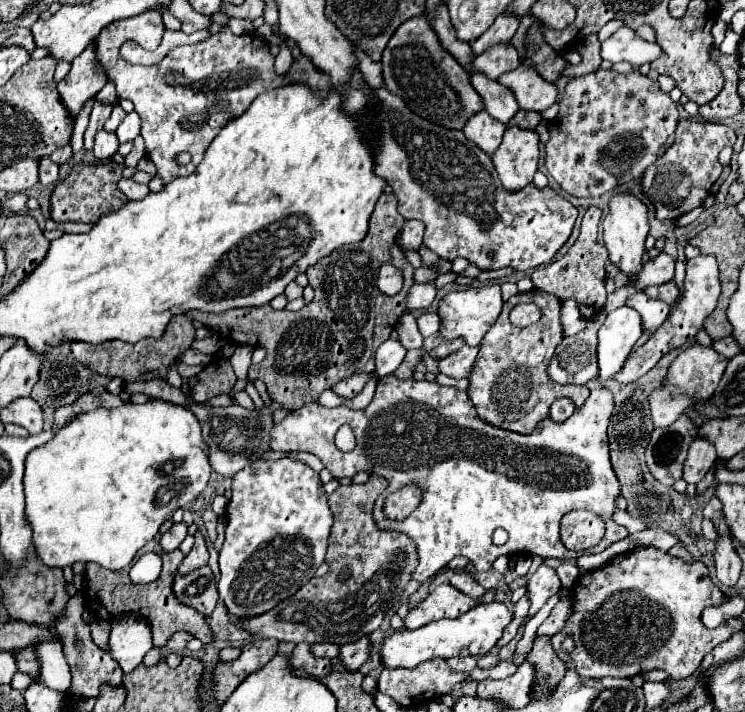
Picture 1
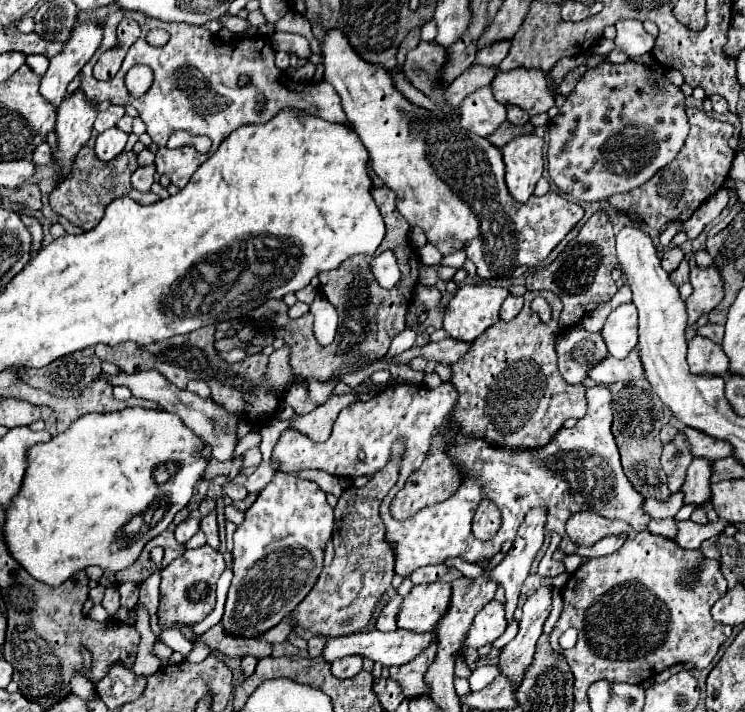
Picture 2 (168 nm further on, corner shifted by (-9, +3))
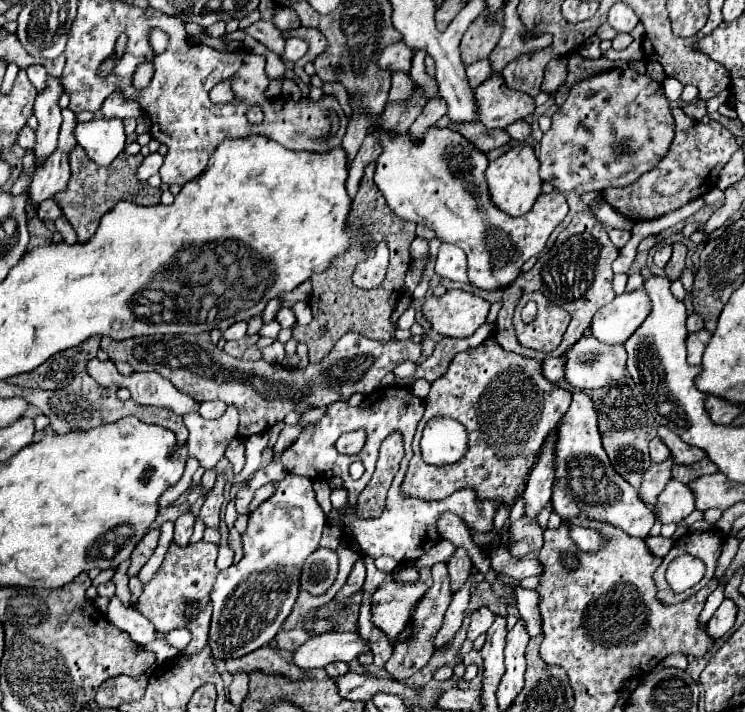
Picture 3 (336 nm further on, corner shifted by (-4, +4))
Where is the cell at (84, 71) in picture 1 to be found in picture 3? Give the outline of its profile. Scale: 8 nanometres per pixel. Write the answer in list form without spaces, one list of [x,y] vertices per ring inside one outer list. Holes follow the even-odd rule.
[[[62,109],[62,127],[60,127],[60,139],[56,153],[36,169],[32,185],[30,185],[30,197],[38,205],[44,199],[50,199],[54,193],[64,191],[70,179],[70,165],[68,165],[68,153],[76,147],[74,129],[78,125],[76,115],[70,109]]]

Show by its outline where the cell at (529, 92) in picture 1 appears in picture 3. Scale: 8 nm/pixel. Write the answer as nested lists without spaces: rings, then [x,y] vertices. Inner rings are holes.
[[[494,73],[480,87],[476,87],[478,121],[488,129],[504,129],[516,119],[534,113],[536,103],[528,93],[516,93],[504,85],[504,79]]]

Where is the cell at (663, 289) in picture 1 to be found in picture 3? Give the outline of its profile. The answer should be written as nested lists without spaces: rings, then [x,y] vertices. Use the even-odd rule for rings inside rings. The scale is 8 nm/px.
[[[674,243],[672,245],[672,249],[674,249],[674,253],[672,253],[672,259],[668,261],[668,265],[664,267],[664,273],[666,273],[666,277],[670,279],[670,281],[676,281],[676,279],[680,279],[682,277],[682,271],[684,271],[684,261],[686,261],[686,245],[682,245],[682,243]]]

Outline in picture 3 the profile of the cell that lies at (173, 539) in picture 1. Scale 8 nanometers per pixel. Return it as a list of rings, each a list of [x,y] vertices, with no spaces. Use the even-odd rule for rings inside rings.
[[[184,513],[176,519],[176,523],[174,523],[174,543],[176,545],[180,545],[180,547],[188,545],[192,531],[194,531],[194,521],[196,521],[196,517],[192,513]]]

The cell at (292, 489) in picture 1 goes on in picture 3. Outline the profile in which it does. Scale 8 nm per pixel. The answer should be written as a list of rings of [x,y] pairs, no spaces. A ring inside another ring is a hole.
[[[290,473],[278,483],[274,495],[264,503],[260,503],[260,507],[248,515],[248,527],[242,535],[244,557],[240,563],[234,563],[228,569],[220,571],[214,583],[214,589],[210,593],[212,605],[214,605],[210,641],[208,641],[208,645],[212,647],[212,657],[216,659],[242,657],[268,645],[274,639],[274,635],[280,631],[282,623],[286,621],[286,617],[290,615],[298,599],[300,569],[304,561],[318,549],[324,523],[326,523],[326,515],[320,509],[320,505],[316,505],[312,481],[308,481],[308,477],[290,475]]]

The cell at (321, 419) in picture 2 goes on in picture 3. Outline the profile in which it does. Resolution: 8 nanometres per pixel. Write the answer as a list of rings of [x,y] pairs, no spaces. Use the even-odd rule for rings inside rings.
[[[296,423],[296,425],[286,425],[284,429],[282,429],[282,433],[278,435],[278,441],[276,441],[276,445],[272,447],[272,451],[274,453],[282,453],[284,449],[288,449],[288,445],[292,445],[294,441],[296,441],[296,437],[306,429],[308,425],[300,425],[300,423]]]

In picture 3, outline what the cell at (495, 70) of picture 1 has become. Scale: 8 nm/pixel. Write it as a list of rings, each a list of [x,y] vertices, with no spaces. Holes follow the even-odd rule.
[[[442,97],[430,99],[430,101],[426,103],[422,115],[412,123],[412,127],[410,127],[410,137],[412,137],[414,141],[420,141],[422,135],[424,135],[424,131],[426,131],[430,125],[434,125],[442,115],[446,115],[446,101],[444,101]]]

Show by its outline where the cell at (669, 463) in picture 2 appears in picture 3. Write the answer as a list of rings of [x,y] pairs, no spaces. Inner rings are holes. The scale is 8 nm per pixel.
[[[668,457],[662,463],[652,463],[652,467],[644,473],[644,481],[640,487],[640,499],[648,507],[656,503],[656,497],[660,495],[660,491],[664,491],[666,483],[672,479],[672,465],[674,461]]]

